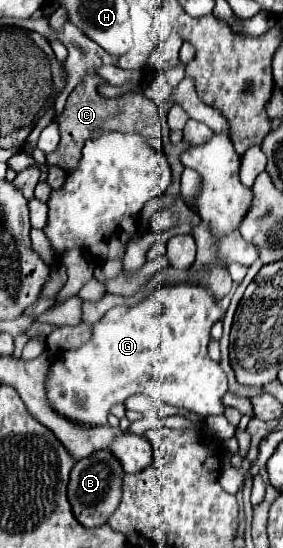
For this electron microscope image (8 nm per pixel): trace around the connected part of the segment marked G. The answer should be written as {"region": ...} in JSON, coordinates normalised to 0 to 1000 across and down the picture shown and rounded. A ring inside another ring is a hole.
{"region":[[[671,516],[580,520],[523,535],[523,542],[473,560],[389,564],[346,589],[325,593],[318,622],[276,637],[226,641],[177,662],[163,688],[163,732],[177,746],[276,776],[375,776],[396,739],[438,735],[452,724],[502,717],[537,728],[664,746],[714,765],[756,754],[792,754],[777,728],[806,714],[799,681],[735,648],[742,600],[784,582],[784,575],[792,571],[763,553],[756,535],[735,524]]]}

